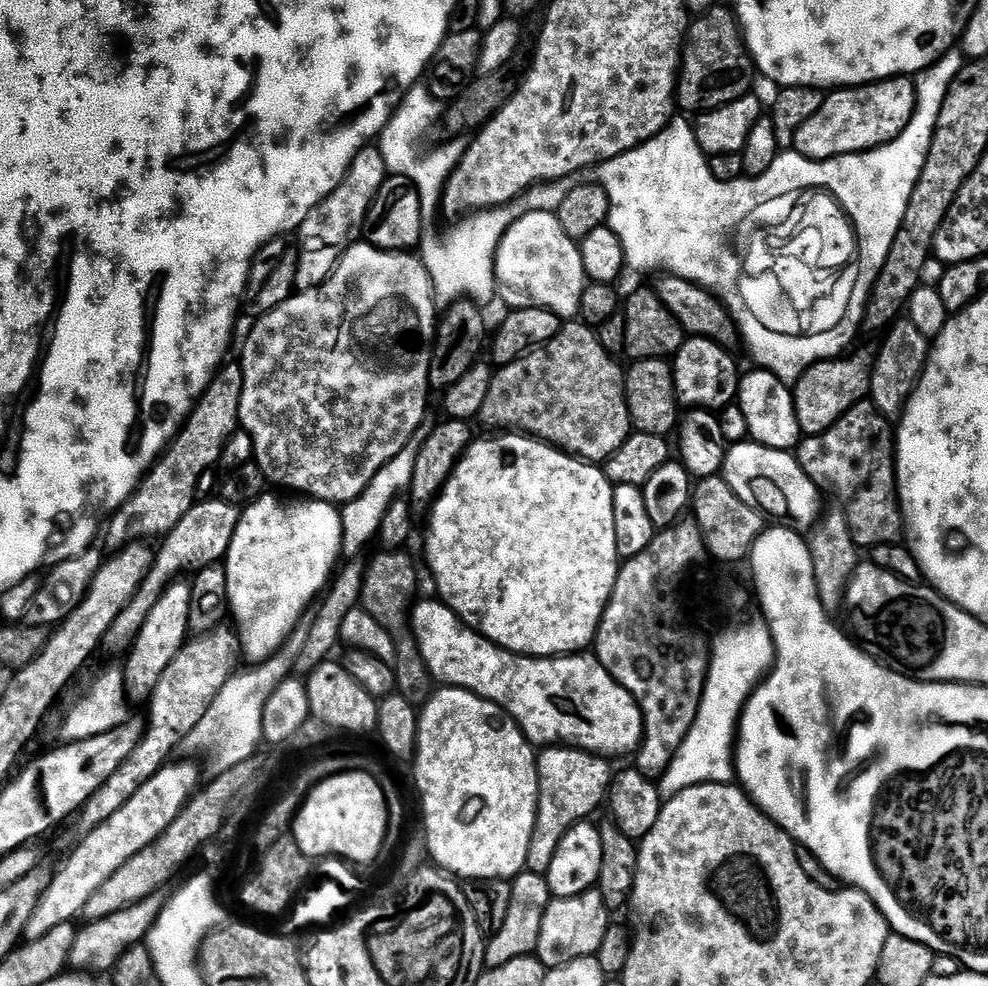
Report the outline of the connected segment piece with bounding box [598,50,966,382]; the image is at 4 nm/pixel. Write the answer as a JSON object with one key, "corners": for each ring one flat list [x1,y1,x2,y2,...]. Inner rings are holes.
{"corners":[[953,50,947,52,945,56,941,56,931,68,927,69,915,81,916,86,916,109,914,114,910,118,910,122,907,126,900,131,900,135,893,138,889,144,884,144,881,148,871,148,869,152,855,152,854,154,846,154,845,156,835,156,829,160,808,160,804,156,800,155,795,150,784,150,777,155,776,161,770,166,770,170,766,170,760,176,755,178,741,178,739,180,732,181,719,181,718,178,711,173,708,168,709,157,702,151,696,144,696,130,691,123,688,124,684,120,679,118,673,118,669,120,667,126,660,131,660,133,654,138,650,138,645,144,640,144,637,148,631,148,628,152,622,153,618,158,613,160,606,160,603,164,599,165,598,182,603,188,608,191,608,223,607,227,614,230,614,234,618,234,618,238,622,244,622,250,624,251,624,262,629,269,633,268,636,272,656,272,671,274,673,276,680,276,683,280,689,280,691,284,699,284,700,287,711,292,712,295,722,297,725,308,732,313,732,319,736,321,736,326,740,330,740,338,743,347,748,347,748,352,752,355,752,360,757,369,764,369,768,372,772,372,780,380,785,382,795,382,799,380,800,375,806,371,812,364,817,364,819,360,835,360,845,351,844,348,852,339,856,336,856,331,861,331,864,322,864,312,868,304,868,297,877,287,880,271,882,266,886,262,886,254,890,250,890,246,894,242,894,234,898,230,898,226,902,226,902,218,906,214,906,206,910,202,910,194,914,194,914,186,920,180,922,174,922,166,926,162,928,157,928,151,932,145,932,139,934,138,934,130,936,129,936,123,938,122,938,114,942,110,942,102,946,98,948,88,952,84,952,80,955,76,962,71,966,63,966,57,963,51],[790,192,792,196,792,210,794,210,794,216,790,220,788,226,762,226,764,222,774,222,774,220,760,220,760,228,738,228,738,222,742,222,742,218,752,210,756,208,758,204,770,200,770,198,776,198,776,202,780,202,780,194,786,194],[752,232,760,232,760,244,752,242],[800,250,822,250,822,252,814,252,814,254,804,254],[804,258,814,258,812,260,812,276,814,276,814,288,816,288,816,296,832,296,834,292,834,278,836,278,836,270,840,266,844,266,846,262,854,262,858,260,860,263,860,279,856,284,856,291,851,292,849,304,845,308,845,313,842,316,842,320,835,324,834,330,827,333,817,334,812,338,804,338,804,336,798,336,798,338,792,338,796,334,796,330,802,326,802,296,804,296,804,274,784,274,784,266,800,266,800,262],[756,280,758,280,758,288,748,288,748,290,772,290,772,296,738,296,738,290,734,286,756,286]]}

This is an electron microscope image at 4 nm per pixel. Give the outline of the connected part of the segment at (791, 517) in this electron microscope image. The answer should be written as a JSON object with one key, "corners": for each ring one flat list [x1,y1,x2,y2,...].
{"corners":[[753,442,731,445,724,454,722,475,730,490,734,490,734,494,738,494,742,502,755,505,769,521,775,522,779,527,808,534,817,527,821,519,822,493,816,483,804,473,799,459,791,451,770,449]]}

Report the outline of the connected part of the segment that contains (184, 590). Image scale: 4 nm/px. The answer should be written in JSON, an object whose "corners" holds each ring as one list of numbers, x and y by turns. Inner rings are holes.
{"corners":[[173,582,158,598,154,610,146,618,142,630,137,634,130,651,127,653,128,661,122,664,124,676,124,691,129,701,147,701,152,695,158,680,170,662,184,647,189,639,188,619,190,618,190,587,184,582]]}

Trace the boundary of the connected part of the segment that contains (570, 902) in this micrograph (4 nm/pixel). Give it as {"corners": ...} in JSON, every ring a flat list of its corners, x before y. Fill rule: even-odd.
{"corners":[[598,890,583,892,574,898,556,898,544,910,542,928,535,955,545,969,557,968,583,956,596,956,603,935,610,925,610,910]]}

